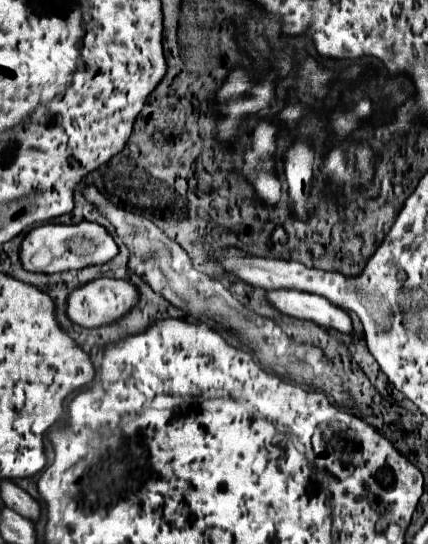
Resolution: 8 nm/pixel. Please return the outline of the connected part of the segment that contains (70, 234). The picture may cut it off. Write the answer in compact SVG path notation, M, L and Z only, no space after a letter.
M79 222L79 224L43 224L33 228L19 246L19 260L21 266L29 272L65 272L65 270L79 270L85 266L99 266L107 264L119 252L113 236L95 222Z

